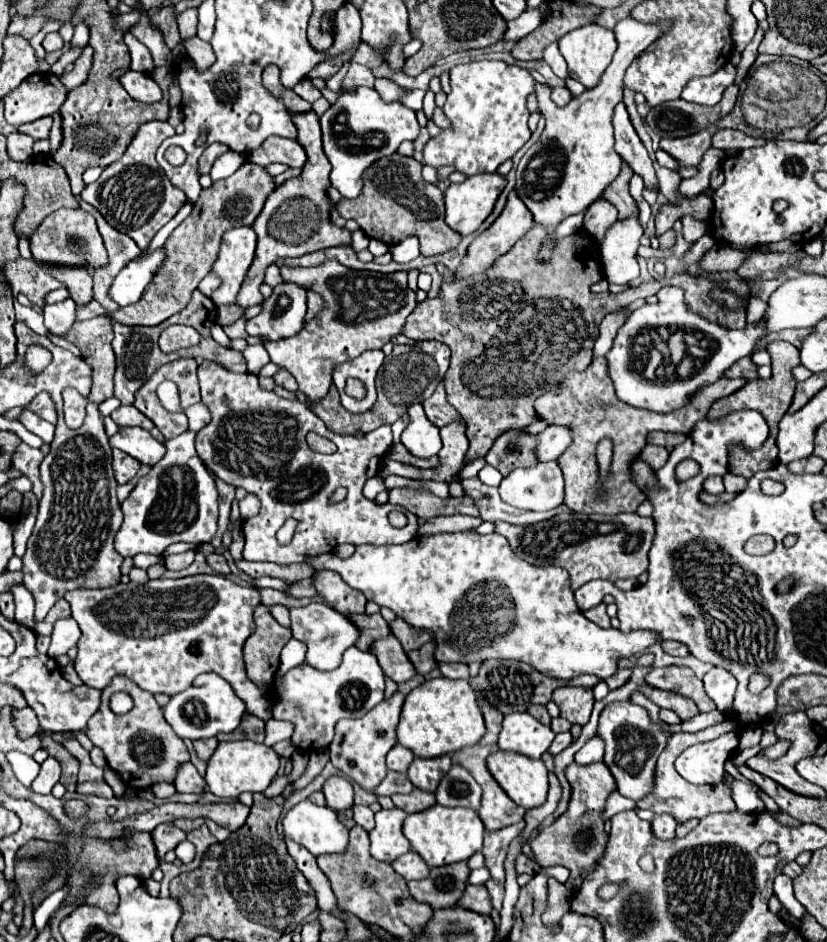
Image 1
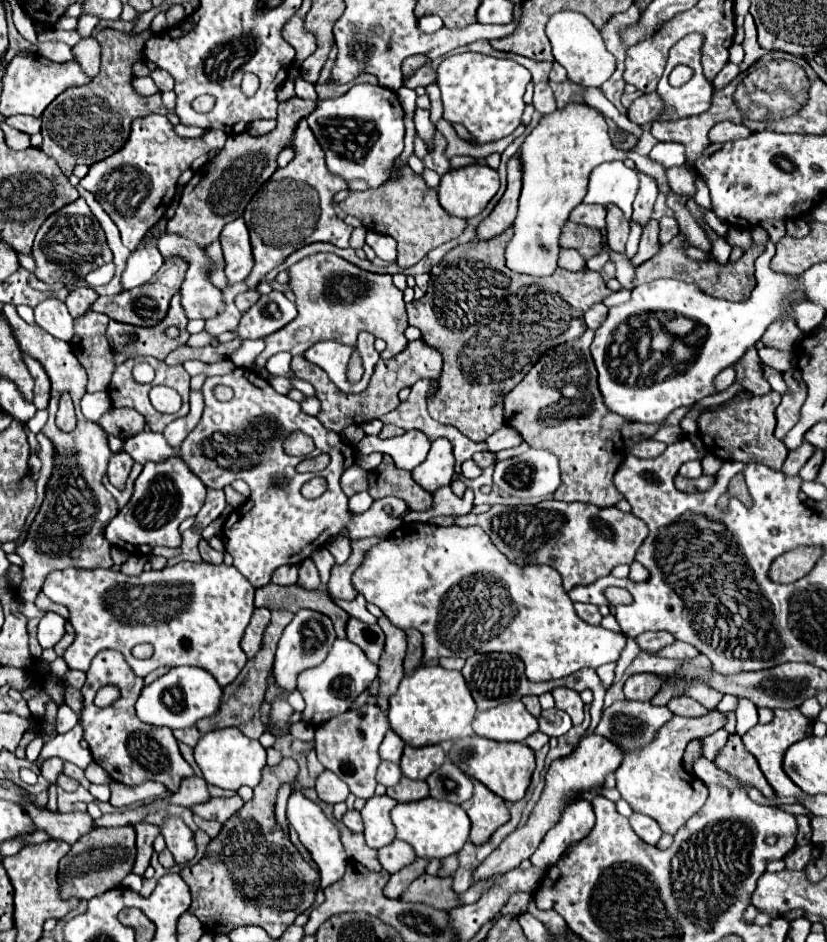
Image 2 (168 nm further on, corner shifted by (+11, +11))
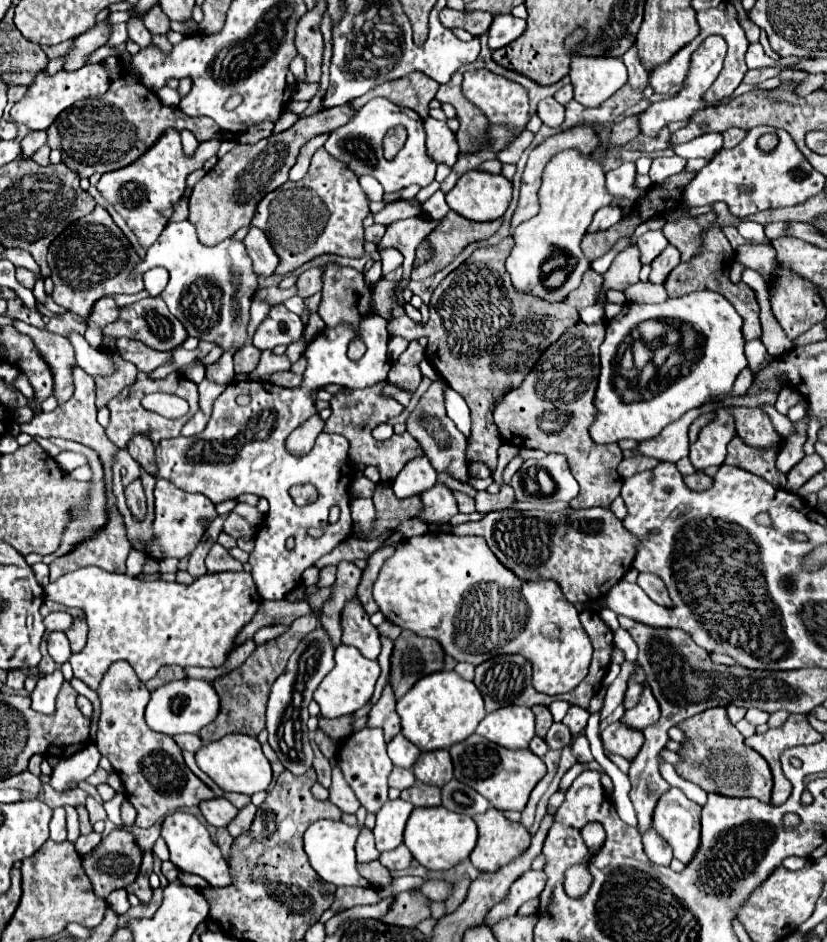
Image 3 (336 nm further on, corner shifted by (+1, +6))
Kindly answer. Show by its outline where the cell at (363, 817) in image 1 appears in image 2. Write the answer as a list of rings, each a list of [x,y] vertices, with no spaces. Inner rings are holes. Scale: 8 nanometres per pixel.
[[[349,809],[345,815],[343,815],[343,823],[351,829],[351,831],[355,831],[355,833],[359,833],[359,831],[363,831],[363,821],[361,821],[361,813],[357,811],[357,809]]]

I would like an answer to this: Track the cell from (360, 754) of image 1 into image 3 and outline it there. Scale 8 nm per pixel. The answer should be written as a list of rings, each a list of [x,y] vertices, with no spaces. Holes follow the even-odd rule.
[[[363,728],[361,732],[349,736],[347,740],[341,740],[339,752],[337,752],[337,762],[343,770],[347,784],[353,788],[355,796],[359,798],[361,806],[367,812],[375,814],[387,802],[387,778],[393,768],[393,764],[387,756],[387,750],[385,750],[383,732],[379,728]]]

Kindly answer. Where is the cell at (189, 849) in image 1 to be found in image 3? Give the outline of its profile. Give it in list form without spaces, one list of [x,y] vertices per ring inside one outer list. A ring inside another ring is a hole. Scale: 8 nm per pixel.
[[[173,812],[163,820],[161,838],[167,842],[167,848],[171,852],[171,862],[181,870],[189,874],[197,874],[205,878],[211,886],[231,886],[231,874],[229,864],[223,858],[219,846],[211,840],[207,828],[193,816],[185,812]]]

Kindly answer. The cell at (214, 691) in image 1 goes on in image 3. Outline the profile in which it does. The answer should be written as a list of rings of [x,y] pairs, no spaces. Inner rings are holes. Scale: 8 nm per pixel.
[[[183,678],[169,682],[155,692],[151,692],[151,700],[145,708],[145,720],[151,730],[167,734],[167,736],[177,736],[177,734],[199,734],[203,726],[215,720],[219,712],[219,696],[215,694],[213,686],[205,680],[193,680],[193,678]]]

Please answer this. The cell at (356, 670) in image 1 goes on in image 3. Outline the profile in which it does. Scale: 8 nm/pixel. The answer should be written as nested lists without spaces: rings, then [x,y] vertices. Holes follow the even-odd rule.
[[[341,644],[335,650],[335,668],[323,678],[323,682],[319,684],[319,688],[313,694],[313,700],[321,706],[321,716],[339,718],[339,716],[347,716],[347,714],[353,714],[359,708],[363,708],[373,696],[379,674],[381,674],[381,668],[379,668],[377,660],[363,658],[357,648]]]

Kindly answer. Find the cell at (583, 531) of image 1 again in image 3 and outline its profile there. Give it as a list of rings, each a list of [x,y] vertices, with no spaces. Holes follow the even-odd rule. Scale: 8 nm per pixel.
[[[571,508],[553,514],[543,510],[489,512],[479,522],[453,526],[453,534],[483,536],[505,568],[521,580],[555,580],[571,604],[579,602],[579,592],[585,592],[591,602],[605,596],[629,572],[637,552],[635,538],[607,508]]]

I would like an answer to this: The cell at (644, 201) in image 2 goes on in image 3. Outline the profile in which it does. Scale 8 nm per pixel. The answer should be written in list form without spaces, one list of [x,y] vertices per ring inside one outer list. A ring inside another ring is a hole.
[[[649,230],[643,236],[637,236],[637,248],[641,254],[641,266],[651,264],[651,260],[655,260],[661,250],[667,246],[667,238],[661,234],[661,230]]]

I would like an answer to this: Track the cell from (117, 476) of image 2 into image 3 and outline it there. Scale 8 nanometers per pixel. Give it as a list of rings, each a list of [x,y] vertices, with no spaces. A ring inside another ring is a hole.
[[[135,480],[133,484],[129,484],[125,488],[125,496],[127,496],[127,506],[131,510],[131,514],[137,518],[137,520],[143,520],[145,518],[145,494],[143,494],[143,486],[141,486],[141,480]]]

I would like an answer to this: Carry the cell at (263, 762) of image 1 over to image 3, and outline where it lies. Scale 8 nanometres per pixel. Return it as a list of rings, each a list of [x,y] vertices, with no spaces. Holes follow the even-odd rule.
[[[227,734],[217,742],[205,744],[199,752],[195,752],[197,766],[225,792],[239,792],[239,794],[255,794],[267,790],[271,784],[271,766],[269,760],[261,752],[261,744],[257,738],[245,734]]]

